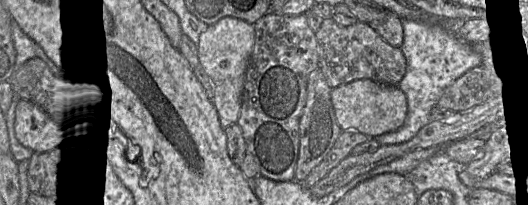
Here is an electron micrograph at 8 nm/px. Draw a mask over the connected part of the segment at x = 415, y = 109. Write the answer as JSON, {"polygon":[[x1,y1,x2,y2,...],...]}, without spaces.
{"polygon":[[403,20,401,51,406,59,406,73,397,85,407,98,408,111,403,125,393,132,376,137,380,146,407,142,430,122,430,112,436,107,447,87,467,71,481,65,481,56,470,43,459,40,439,23]]}

